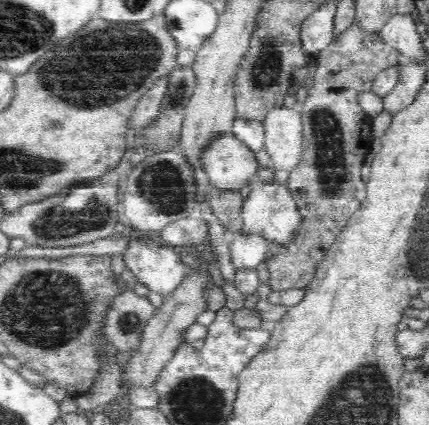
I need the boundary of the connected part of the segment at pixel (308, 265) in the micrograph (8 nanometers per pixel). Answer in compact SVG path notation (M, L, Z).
M354 18L344 31L335 34L328 46L319 50L315 56L317 68L314 84L308 90L304 100L301 116L303 117L303 147L300 162L289 171L286 185L295 198L298 210L303 214L303 226L300 235L294 241L279 246L279 251L264 261L270 271L269 286L273 290L287 288L303 288L314 278L317 266L325 259L332 242L340 235L348 217L358 210L364 200L366 187L360 173L367 155L371 152L372 132L371 118L358 103L361 92L371 92L372 86L379 74L385 70L396 68L401 62L402 54L394 46L390 46L382 37L380 28L366 28L360 20Z

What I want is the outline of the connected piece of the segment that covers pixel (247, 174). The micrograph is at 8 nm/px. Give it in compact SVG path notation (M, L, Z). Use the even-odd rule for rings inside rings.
M230 132L223 134L203 154L203 170L209 184L220 190L239 191L259 183L256 152Z

